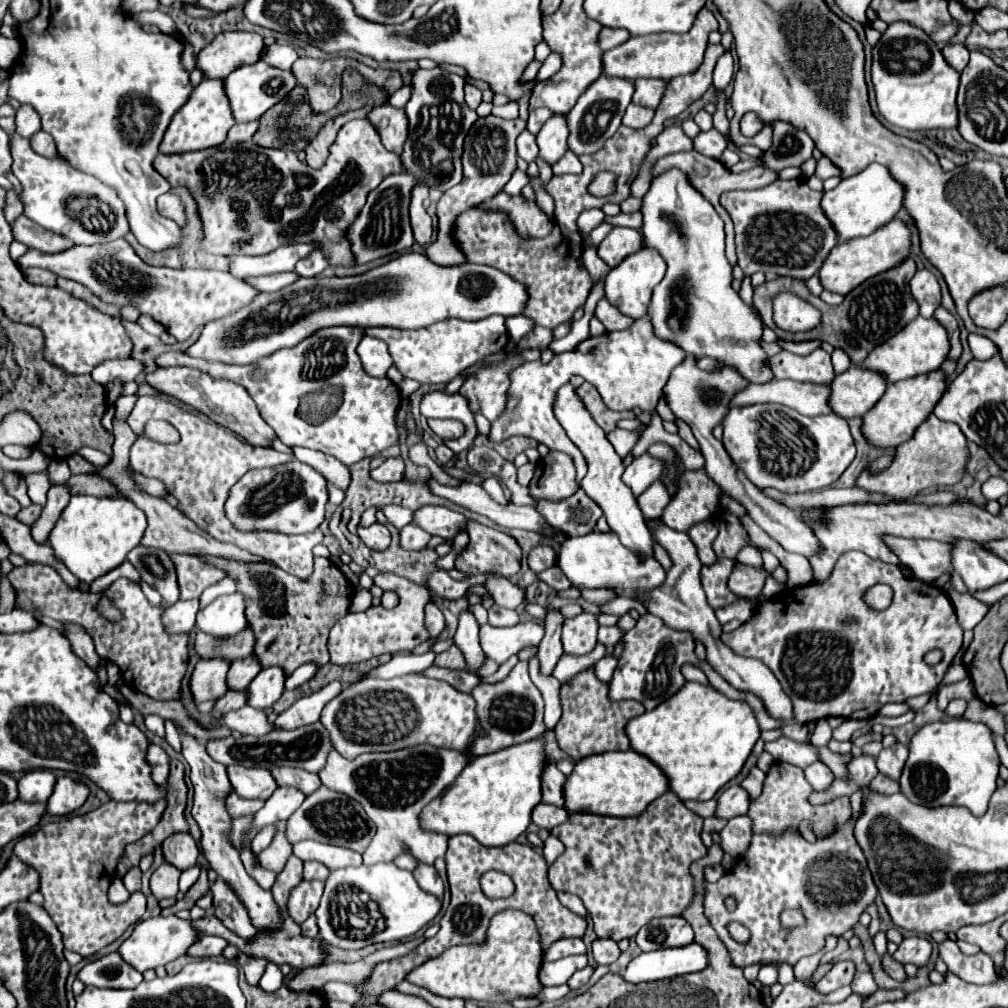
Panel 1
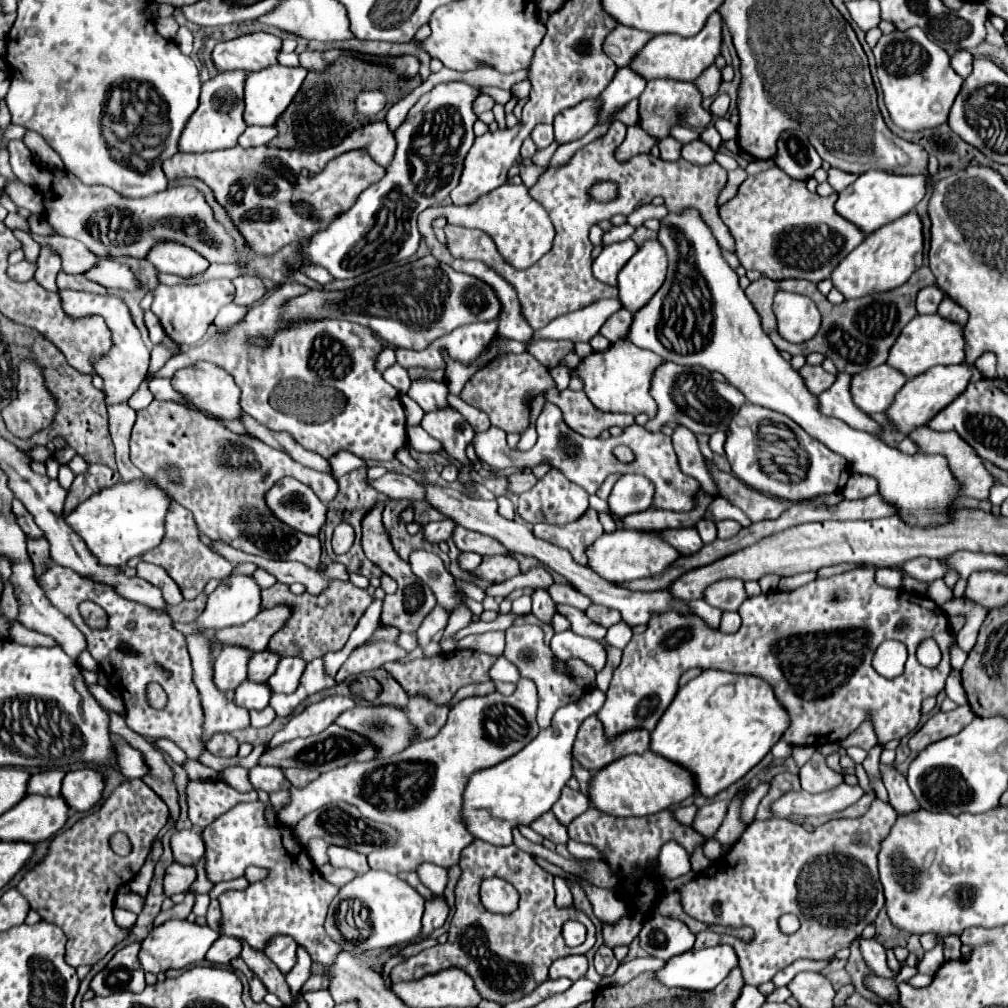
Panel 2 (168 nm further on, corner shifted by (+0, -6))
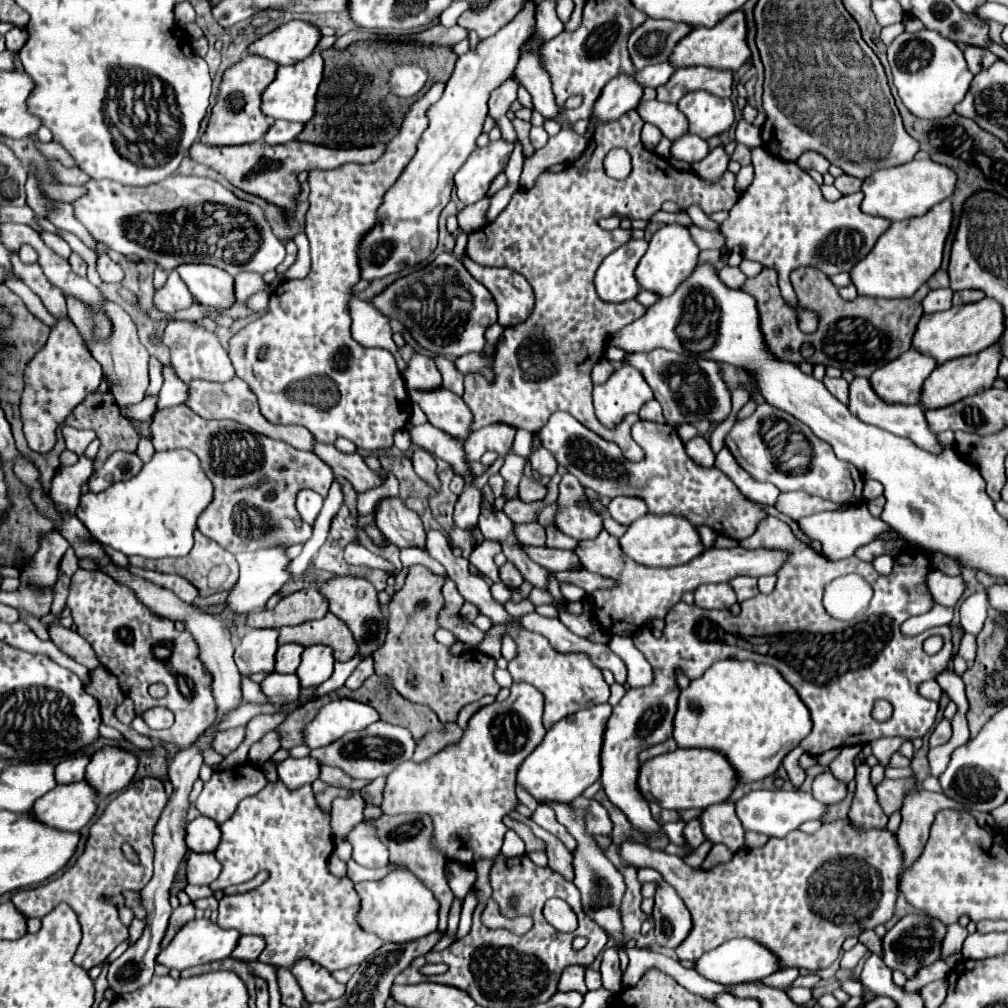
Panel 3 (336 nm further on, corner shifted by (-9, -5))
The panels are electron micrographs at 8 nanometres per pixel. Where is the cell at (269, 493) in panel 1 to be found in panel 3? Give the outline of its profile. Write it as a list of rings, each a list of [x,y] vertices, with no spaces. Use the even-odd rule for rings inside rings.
[[[300,490],[296,496],[296,508],[304,522],[314,524],[318,512],[322,510],[322,496],[314,490]]]

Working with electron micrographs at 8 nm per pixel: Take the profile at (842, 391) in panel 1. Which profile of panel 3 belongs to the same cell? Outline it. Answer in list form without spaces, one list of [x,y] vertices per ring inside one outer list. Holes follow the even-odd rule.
[[[908,350],[886,366],[878,368],[870,376],[872,390],[884,402],[904,402],[918,404],[922,382],[936,368],[936,360],[920,354],[918,350]]]

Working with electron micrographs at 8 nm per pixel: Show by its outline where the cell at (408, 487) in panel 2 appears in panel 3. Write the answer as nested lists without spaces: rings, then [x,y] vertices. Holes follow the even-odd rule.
[[[316,444],[314,454],[320,456],[326,464],[332,466],[336,476],[348,478],[358,492],[366,492],[372,488],[378,488],[384,482],[384,476],[376,474],[364,464],[364,458],[360,454],[342,454],[334,446],[328,444]]]

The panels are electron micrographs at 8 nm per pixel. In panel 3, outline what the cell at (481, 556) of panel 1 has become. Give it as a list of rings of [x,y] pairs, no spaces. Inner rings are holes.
[[[506,562],[504,566],[500,566],[500,580],[506,584],[506,586],[520,586],[524,582],[522,574],[518,574],[518,568],[510,562]]]

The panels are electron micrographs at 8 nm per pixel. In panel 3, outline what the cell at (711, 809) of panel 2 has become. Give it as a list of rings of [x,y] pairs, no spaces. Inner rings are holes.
[[[690,820],[690,822],[686,822],[684,838],[686,838],[686,842],[688,842],[692,848],[698,848],[698,846],[706,840],[706,836],[704,836],[704,832],[702,832],[700,820]]]

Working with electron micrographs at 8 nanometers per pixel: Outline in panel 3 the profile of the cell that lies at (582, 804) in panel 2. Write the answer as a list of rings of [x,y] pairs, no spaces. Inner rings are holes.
[[[578,796],[578,798],[574,798],[574,806],[586,806],[586,810],[590,810],[590,818],[586,818],[586,830],[590,830],[590,834],[594,834],[594,836],[610,836],[612,834],[612,822],[600,802]]]

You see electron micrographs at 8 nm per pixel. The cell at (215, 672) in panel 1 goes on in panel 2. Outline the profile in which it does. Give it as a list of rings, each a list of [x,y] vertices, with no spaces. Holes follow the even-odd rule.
[[[225,645],[221,653],[215,657],[215,681],[221,691],[229,691],[239,687],[241,681],[247,679],[247,663],[253,651],[241,645]]]

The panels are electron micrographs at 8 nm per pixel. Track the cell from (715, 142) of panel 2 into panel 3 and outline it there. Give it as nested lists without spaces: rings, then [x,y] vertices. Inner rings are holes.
[[[720,144],[720,146],[716,146],[716,148],[714,148],[714,150],[704,158],[704,160],[694,162],[692,168],[694,168],[696,174],[700,174],[702,178],[714,182],[714,180],[718,180],[718,178],[722,176],[722,172],[726,170],[728,162],[730,162],[730,156],[726,154],[724,146]]]

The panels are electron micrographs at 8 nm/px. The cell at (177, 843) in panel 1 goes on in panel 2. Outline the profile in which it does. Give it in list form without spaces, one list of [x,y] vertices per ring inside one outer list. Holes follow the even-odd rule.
[[[183,829],[173,833],[171,849],[177,863],[181,861],[185,865],[195,865],[205,853],[205,843],[197,829]]]

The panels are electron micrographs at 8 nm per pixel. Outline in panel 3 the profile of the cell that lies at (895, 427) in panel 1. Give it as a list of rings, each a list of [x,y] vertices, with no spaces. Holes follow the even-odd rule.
[[[990,346],[974,356],[964,356],[964,358],[956,358],[956,360],[948,360],[940,366],[936,366],[932,370],[932,374],[926,378],[922,394],[920,394],[920,406],[922,410],[934,410],[934,408],[944,408],[946,404],[954,404],[966,396],[972,394],[982,394],[984,390],[988,390],[992,386],[992,382],[996,380],[996,370],[998,370],[998,362],[1000,362],[1002,354],[998,346]]]

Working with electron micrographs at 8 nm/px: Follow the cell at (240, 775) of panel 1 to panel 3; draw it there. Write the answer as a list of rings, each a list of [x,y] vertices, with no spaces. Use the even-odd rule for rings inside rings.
[[[286,758],[278,762],[278,780],[288,788],[312,784],[318,778],[318,762],[314,758]]]

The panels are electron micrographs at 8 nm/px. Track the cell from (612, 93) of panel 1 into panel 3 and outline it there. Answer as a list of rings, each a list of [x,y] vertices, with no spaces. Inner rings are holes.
[[[662,62],[662,64],[654,64],[654,66],[646,66],[644,70],[636,72],[636,82],[642,86],[642,88],[656,88],[656,86],[662,86],[670,74],[674,72],[674,68],[668,64],[668,62]]]

